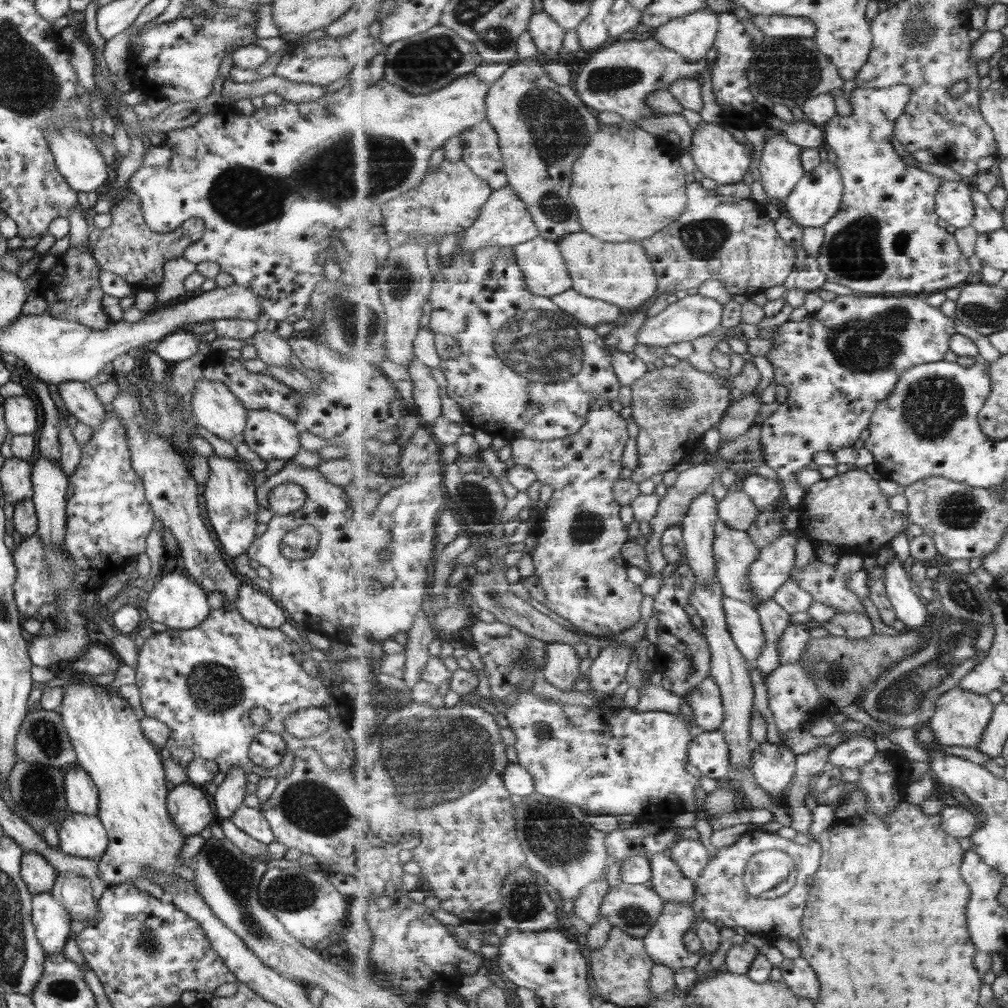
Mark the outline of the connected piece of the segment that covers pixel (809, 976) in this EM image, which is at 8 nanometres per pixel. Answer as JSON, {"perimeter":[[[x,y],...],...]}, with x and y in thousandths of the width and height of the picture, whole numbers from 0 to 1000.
{"perimeter":[[[796,948],[789,951],[779,951],[773,958],[776,971],[793,988],[811,992],[814,984],[813,970],[809,962],[803,958],[803,954]]]}

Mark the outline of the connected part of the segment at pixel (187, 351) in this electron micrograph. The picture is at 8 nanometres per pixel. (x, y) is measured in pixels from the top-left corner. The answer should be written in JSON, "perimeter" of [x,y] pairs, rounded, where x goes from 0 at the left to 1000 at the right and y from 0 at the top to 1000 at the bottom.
{"perimeter":[[[177,327],[169,330],[166,334],[153,342],[152,348],[164,359],[171,362],[173,359],[185,356],[196,349],[196,338],[191,331],[186,331],[184,328]]]}

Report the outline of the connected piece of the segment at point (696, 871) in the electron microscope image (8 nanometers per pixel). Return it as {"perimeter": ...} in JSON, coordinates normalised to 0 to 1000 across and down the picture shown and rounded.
{"perimeter":[[[678,832],[664,841],[665,850],[674,858],[678,867],[690,874],[704,856],[703,845],[691,832]]]}

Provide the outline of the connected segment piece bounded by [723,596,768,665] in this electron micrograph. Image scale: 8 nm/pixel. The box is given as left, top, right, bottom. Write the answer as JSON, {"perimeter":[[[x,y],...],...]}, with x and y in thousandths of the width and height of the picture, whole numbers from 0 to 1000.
{"perimeter":[[[723,591],[717,593],[723,627],[743,659],[750,658],[760,642],[761,632],[749,600],[735,597]]]}

